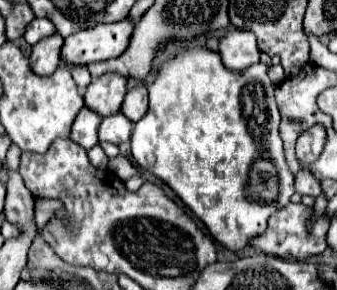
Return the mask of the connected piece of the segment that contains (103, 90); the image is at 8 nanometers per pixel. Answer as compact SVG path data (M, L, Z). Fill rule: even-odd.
M101 76L97 80L93 80L85 92L85 106L89 110L93 110L95 114L99 114L101 118L117 114L121 110L123 98L127 94L125 88L127 80L121 80L121 76Z

